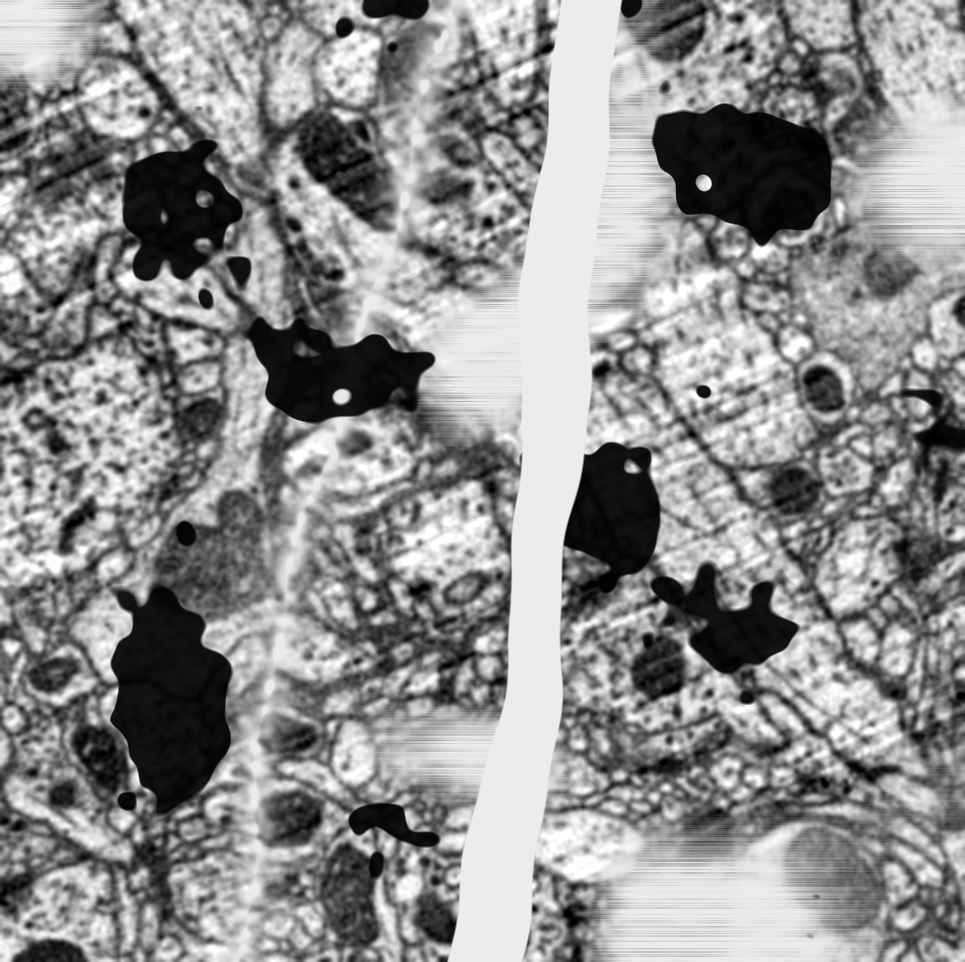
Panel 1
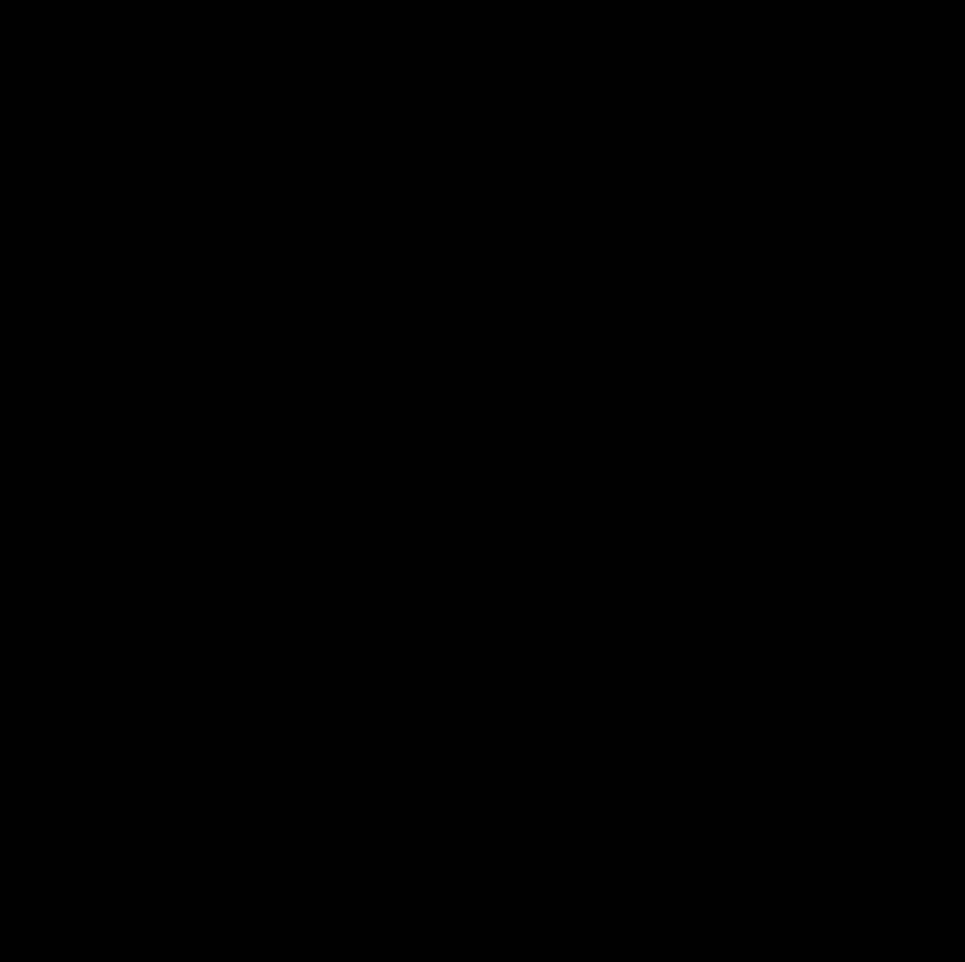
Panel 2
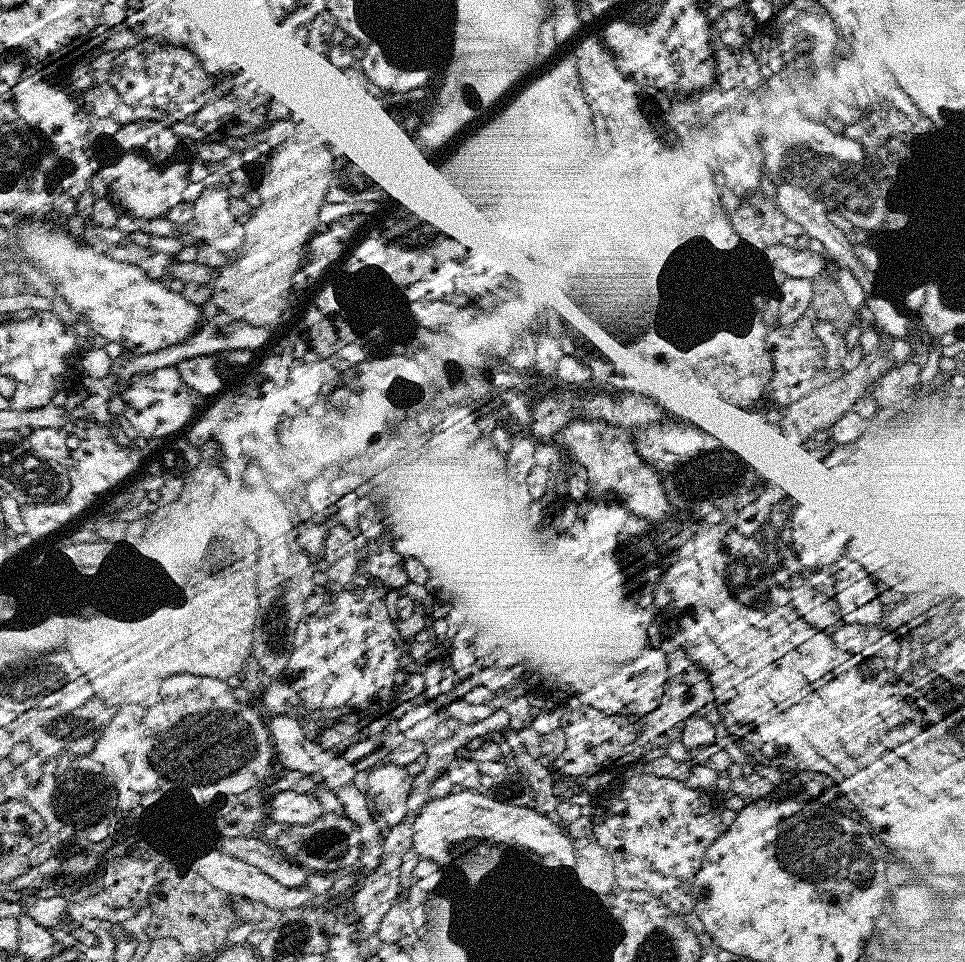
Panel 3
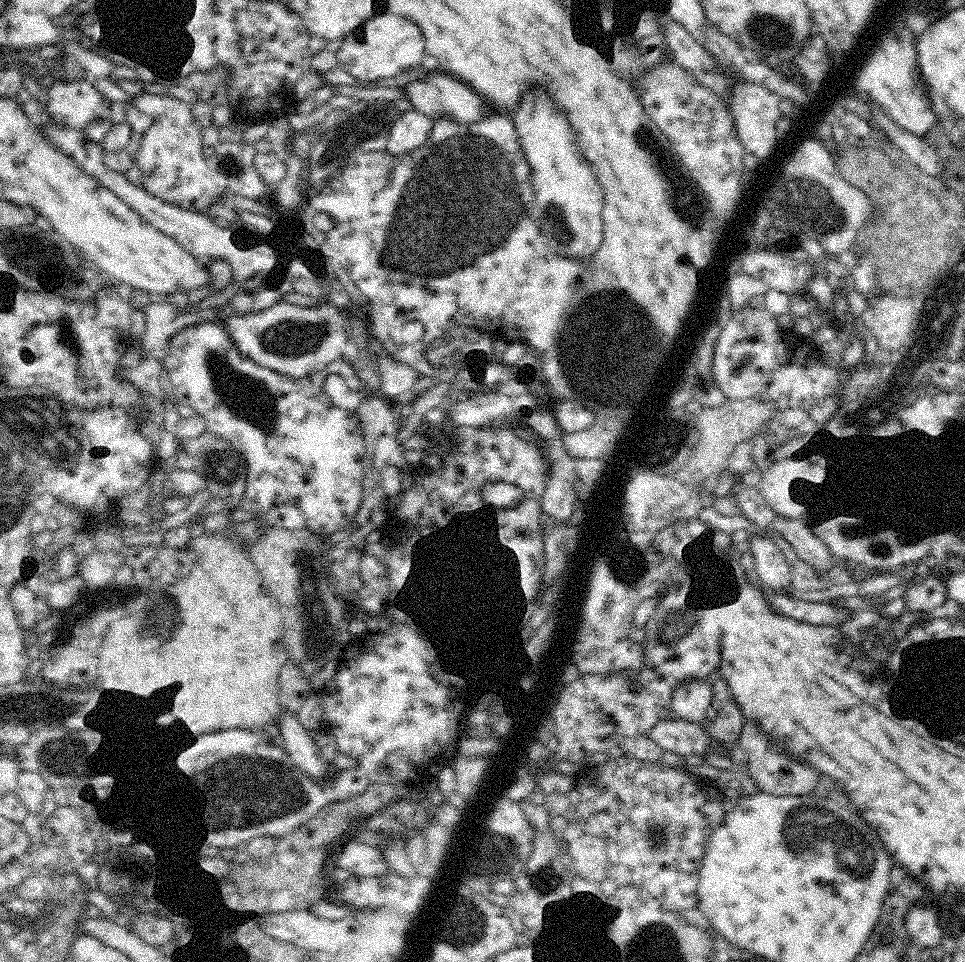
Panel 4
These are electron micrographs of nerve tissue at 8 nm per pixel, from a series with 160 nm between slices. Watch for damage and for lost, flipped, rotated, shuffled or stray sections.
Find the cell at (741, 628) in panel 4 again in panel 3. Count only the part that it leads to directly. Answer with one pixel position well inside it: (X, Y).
(782, 685)

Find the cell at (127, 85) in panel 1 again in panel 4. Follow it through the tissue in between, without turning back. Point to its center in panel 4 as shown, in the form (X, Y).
(181, 161)

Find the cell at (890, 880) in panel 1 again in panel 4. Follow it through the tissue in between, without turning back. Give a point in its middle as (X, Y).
(922, 924)

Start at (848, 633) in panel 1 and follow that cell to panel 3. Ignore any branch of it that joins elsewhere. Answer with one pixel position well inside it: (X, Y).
(822, 612)

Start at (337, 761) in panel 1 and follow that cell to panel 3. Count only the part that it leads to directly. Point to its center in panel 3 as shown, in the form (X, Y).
(390, 787)

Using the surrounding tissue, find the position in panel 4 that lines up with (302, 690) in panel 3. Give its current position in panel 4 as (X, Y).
(336, 738)

